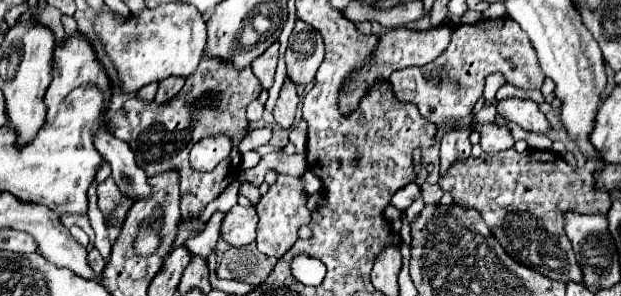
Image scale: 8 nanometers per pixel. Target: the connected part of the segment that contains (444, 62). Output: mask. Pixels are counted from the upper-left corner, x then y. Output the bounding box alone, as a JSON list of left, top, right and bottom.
[389,17,543,125]

